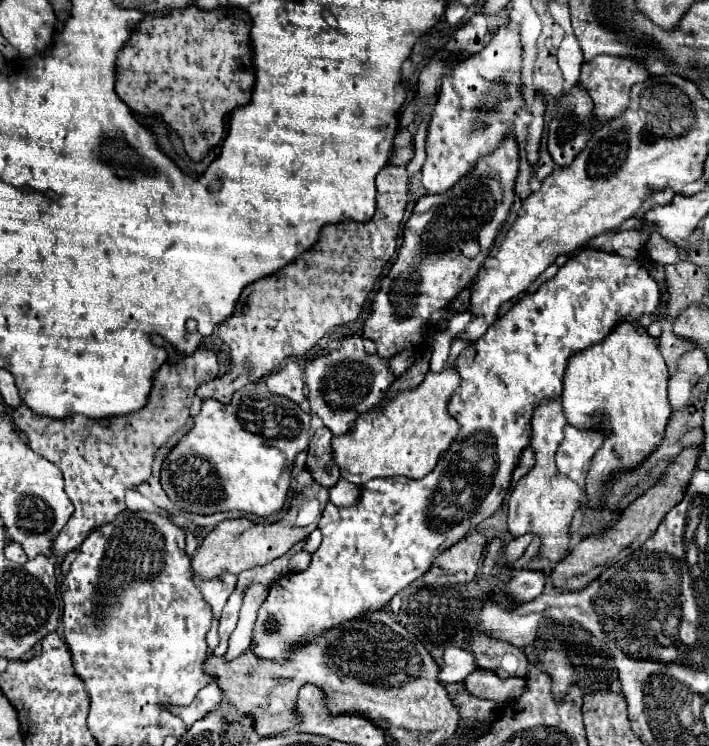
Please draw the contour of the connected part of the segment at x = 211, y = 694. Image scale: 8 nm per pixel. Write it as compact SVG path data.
M214 677L212 683L210 683L208 687L202 687L202 689L198 691L196 699L194 699L188 707L180 709L178 713L180 713L182 721L190 727L190 725L194 725L194 721L202 719L202 717L204 717L206 713L210 713L216 705L220 705L220 699L222 699L222 695L220 695L220 687L218 687L218 679Z

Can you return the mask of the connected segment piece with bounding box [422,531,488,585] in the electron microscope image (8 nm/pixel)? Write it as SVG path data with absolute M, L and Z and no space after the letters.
M468 533L448 551L442 551L422 577L426 585L460 585L470 583L478 575L478 563L486 551L486 537L482 533Z

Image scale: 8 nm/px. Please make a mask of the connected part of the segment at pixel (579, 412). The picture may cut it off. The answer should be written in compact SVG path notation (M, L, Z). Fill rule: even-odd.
M618 321L606 339L568 359L560 401L570 425L580 429L602 425L610 435L586 473L588 503L598 505L606 475L636 467L662 441L672 409L668 403L668 369L658 341L638 321Z

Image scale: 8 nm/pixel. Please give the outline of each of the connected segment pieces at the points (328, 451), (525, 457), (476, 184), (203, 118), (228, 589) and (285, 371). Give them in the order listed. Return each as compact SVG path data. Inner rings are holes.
M320 427L310 439L306 469L312 473L316 483L332 489L340 479L340 469L332 457L332 433L326 427Z
M526 447L526 449L522 451L522 455L520 455L520 461L518 461L514 473L512 473L511 485L513 487L515 487L516 481L518 481L526 471L532 469L532 465L534 465L534 451L532 451L530 447Z
M508 135L504 143L492 155L482 157L480 163L474 167L474 171L470 171L464 179L460 179L460 183L456 183L456 187L452 187L448 193L424 195L418 199L416 209L404 227L404 241L406 245L410 243L408 245L408 279L390 279L390 277L380 279L380 289L374 297L372 311L366 317L362 327L362 335L376 343L380 359L390 359L402 351L412 351L412 349L418 351L420 347L426 349L426 323L430 315L442 307L448 307L452 299L472 283L472 279L484 265L484 259L488 257L488 251L494 245L504 221L508 219L514 197L516 197L514 193L516 175L518 175L518 147L516 147L516 139ZM474 235L478 237L482 253L470 259L462 255L460 243L470 241Z
M188 7L188 9L182 9L182 11L168 11L166 17L150 17L150 19L144 19L138 29L132 33L130 41L126 43L126 47L120 51L118 55L118 61L116 61L116 73L118 73L118 79L116 79L116 93L118 97L136 113L152 113L152 111L158 111L164 121L174 127L178 131L178 135L182 137L184 141L184 149L186 153L194 159L194 161L202 161L204 155L208 153L208 149L214 145L214 143L220 143L224 139L224 133L226 133L226 117L230 115L232 109L240 107L240 105L246 105L250 101L250 95L252 95L252 87L254 87L254 71L252 71L252 49L250 49L250 17L244 15L242 11L236 11L236 13L222 13L222 11L200 11L196 7Z
M224 575L224 577L216 577L212 581L200 581L198 589L202 591L206 603L212 607L214 619L220 619L220 613L228 601L228 597L236 589L236 575Z
M290 361L286 363L280 373L272 373L266 379L268 391L276 393L276 395L284 395L296 403L302 403L304 399L304 377L302 377L302 369Z

